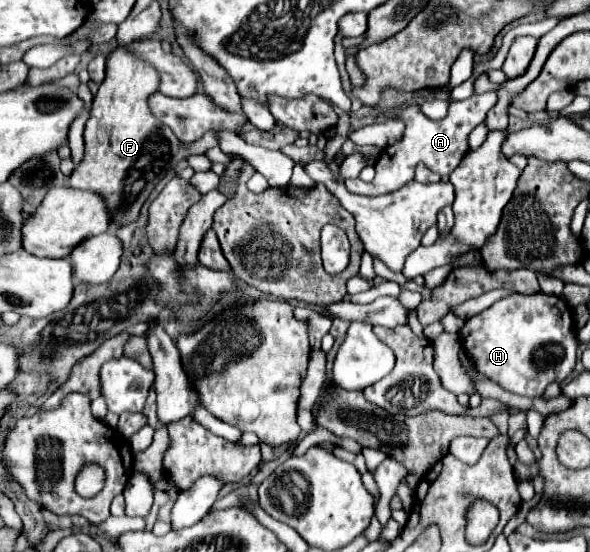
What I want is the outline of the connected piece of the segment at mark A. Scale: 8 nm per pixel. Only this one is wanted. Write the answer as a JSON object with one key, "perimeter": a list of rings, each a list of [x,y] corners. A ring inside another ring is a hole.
{"perimeter":[[[497,90],[481,94],[481,96],[471,96],[471,98],[461,100],[461,102],[451,102],[449,114],[445,118],[441,118],[441,120],[429,120],[427,116],[423,116],[417,110],[417,106],[407,106],[399,114],[407,124],[405,134],[397,144],[387,146],[383,150],[383,154],[377,158],[377,162],[375,162],[377,174],[375,174],[373,182],[365,184],[359,178],[345,180],[347,190],[349,192],[371,192],[371,196],[395,192],[395,190],[403,188],[405,184],[413,182],[415,168],[417,168],[419,162],[423,162],[431,172],[437,172],[441,176],[451,174],[451,170],[457,168],[457,164],[461,162],[463,154],[469,150],[469,146],[467,146],[469,132],[483,122],[485,114],[493,108],[493,104],[497,104]]]}

